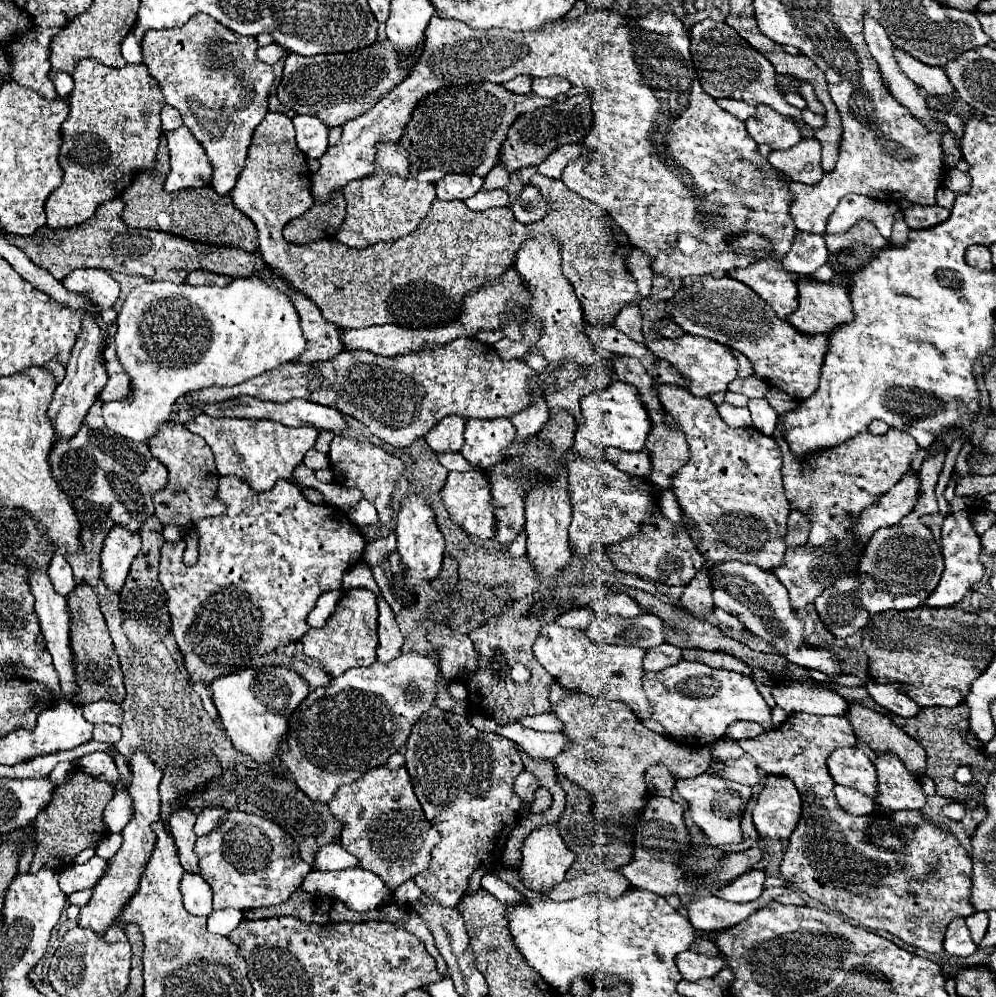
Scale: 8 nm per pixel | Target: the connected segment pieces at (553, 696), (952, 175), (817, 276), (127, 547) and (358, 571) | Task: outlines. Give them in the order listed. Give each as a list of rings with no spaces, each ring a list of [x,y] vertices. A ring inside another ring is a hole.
[[[557,681],[551,683],[551,693],[549,693],[549,701],[551,701],[551,705],[557,705],[557,703],[559,703],[563,697],[567,697],[567,695],[573,695],[573,691],[565,689],[565,687],[559,685]]]
[[[949,169],[947,175],[945,175],[945,179],[943,179],[943,185],[947,189],[951,189],[955,195],[967,193],[969,191],[969,183],[971,183],[969,175],[963,173],[963,171],[957,171],[957,169]]]
[[[823,265],[823,267],[819,267],[819,271],[811,273],[811,277],[803,277],[803,279],[807,279],[807,281],[821,281],[821,283],[829,283],[829,281],[831,281],[831,277],[833,277],[833,269],[831,269],[831,265]]]
[[[115,525],[105,537],[105,545],[101,549],[101,577],[113,593],[119,593],[123,589],[127,573],[139,549],[139,533],[129,533],[119,525]]]
[[[359,562],[345,572],[343,577],[343,590],[366,587],[371,589],[375,595],[379,595],[379,587],[373,577],[370,567],[364,562]]]

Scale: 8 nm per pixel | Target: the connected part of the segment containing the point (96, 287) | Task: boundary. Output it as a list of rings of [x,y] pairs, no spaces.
[[[75,269],[61,283],[69,291],[89,295],[101,309],[113,307],[119,297],[119,283],[103,269]]]

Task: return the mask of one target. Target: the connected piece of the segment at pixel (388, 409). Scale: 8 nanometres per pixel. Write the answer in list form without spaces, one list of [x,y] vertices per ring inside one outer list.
[[[455,339],[435,349],[427,351],[411,351],[399,357],[379,357],[371,351],[341,351],[331,361],[321,363],[299,363],[289,361],[287,365],[279,365],[259,377],[251,377],[251,381],[243,381],[243,385],[233,385],[231,389],[201,389],[195,393],[187,393],[187,401],[193,405],[207,405],[213,401],[227,401],[229,397],[249,395],[265,401],[291,401],[291,399],[309,399],[319,405],[335,407],[341,413],[359,419],[363,425],[371,429],[375,437],[393,445],[393,447],[409,447],[419,437],[429,433],[443,417],[459,415],[463,419],[493,419],[493,417],[511,417],[517,411],[529,405],[531,387],[529,377],[533,371],[523,361],[505,361],[501,359],[493,347],[483,345],[477,339]]]

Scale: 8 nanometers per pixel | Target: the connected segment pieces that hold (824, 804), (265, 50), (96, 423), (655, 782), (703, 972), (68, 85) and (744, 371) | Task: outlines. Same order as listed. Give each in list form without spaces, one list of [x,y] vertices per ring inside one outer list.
[[[795,713],[789,715],[777,729],[763,731],[753,739],[743,739],[739,745],[743,751],[753,755],[763,771],[779,771],[779,775],[789,777],[801,793],[803,813],[781,861],[783,879],[831,911],[839,911],[845,917],[857,921],[861,927],[889,931],[907,945],[941,955],[948,924],[975,912],[970,903],[971,857],[955,837],[929,823],[917,809],[895,811],[891,813],[891,819],[895,829],[907,841],[911,841],[919,829],[927,829],[927,833],[935,833],[939,841],[947,841],[947,845],[943,845],[943,853],[939,853],[939,869],[935,869],[927,881],[907,881],[907,873],[899,869],[899,851],[877,849],[863,841],[861,829],[867,827],[869,817],[851,817],[843,813],[835,801],[835,783],[831,781],[825,763],[831,751],[855,745],[855,733],[849,721],[845,717]]]
[[[271,43],[271,45],[265,45],[265,47],[259,47],[259,49],[257,49],[259,61],[269,63],[269,65],[277,63],[277,61],[281,59],[281,55],[283,55],[283,47],[277,45],[277,43]]]
[[[97,401],[95,405],[93,405],[93,409],[87,413],[87,417],[83,419],[83,421],[87,421],[87,425],[89,427],[103,427],[103,417],[101,417],[101,407],[103,407],[103,403],[101,401]]]
[[[663,765],[649,767],[647,773],[645,773],[645,781],[647,781],[647,787],[649,787],[649,791],[651,791],[653,795],[671,797],[675,777],[669,773],[667,767],[663,767]]]
[[[683,951],[675,957],[675,963],[679,967],[679,973],[687,981],[697,981],[703,977],[715,977],[715,973],[725,965],[725,959],[711,959],[705,955],[697,955],[693,951]]]
[[[51,71],[49,79],[53,81],[53,85],[55,85],[61,99],[67,99],[71,95],[71,89],[73,89],[73,77],[71,75],[61,73],[61,71]]]
[[[731,351],[731,353],[733,353],[733,357],[735,357],[737,363],[739,363],[739,377],[749,377],[749,375],[753,373],[749,359],[747,359],[743,353],[739,353],[739,351]]]

